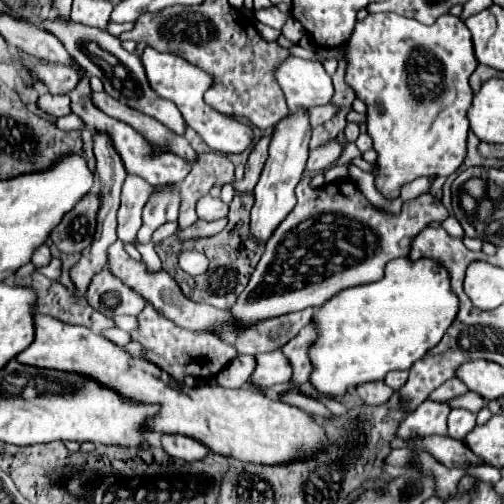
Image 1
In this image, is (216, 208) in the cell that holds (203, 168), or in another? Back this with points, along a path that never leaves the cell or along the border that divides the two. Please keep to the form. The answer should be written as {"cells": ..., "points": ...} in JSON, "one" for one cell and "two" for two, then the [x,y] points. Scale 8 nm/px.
{"cells":"two","points":[[198,219],[198,214],[196,213],[197,202],[203,196],[210,195]]}

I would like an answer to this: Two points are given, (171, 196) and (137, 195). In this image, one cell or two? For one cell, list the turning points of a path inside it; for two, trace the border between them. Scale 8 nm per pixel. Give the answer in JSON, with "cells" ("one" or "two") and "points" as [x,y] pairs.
{"cells":"two","points":[[134,242],[142,226],[142,210],[151,197],[153,190]]}

